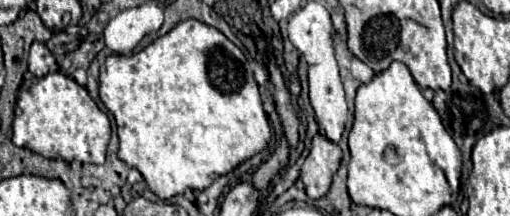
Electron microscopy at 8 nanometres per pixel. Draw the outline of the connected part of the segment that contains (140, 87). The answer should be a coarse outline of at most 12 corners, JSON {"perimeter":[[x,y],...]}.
{"perimeter":[[201,21],[109,55],[119,159],[159,199],[271,139],[245,55]]}

